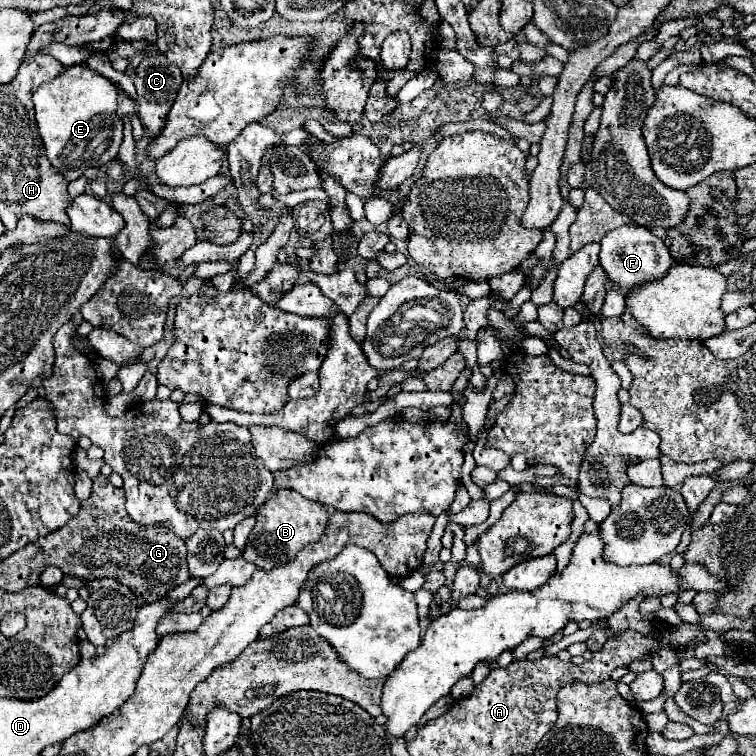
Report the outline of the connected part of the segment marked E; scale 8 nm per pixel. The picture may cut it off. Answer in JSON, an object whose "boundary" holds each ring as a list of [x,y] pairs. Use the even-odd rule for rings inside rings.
{"boundary":[[[86,64],[66,66],[56,80],[42,84],[32,100],[46,156],[66,180],[76,180],[86,168],[104,166],[116,158],[122,144],[122,120],[116,116],[118,88],[108,78]]]}

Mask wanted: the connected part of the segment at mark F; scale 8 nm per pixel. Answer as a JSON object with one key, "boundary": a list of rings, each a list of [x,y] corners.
{"boundary":[[[628,224],[608,232],[600,244],[602,244],[600,266],[604,268],[606,276],[618,286],[618,290],[624,290],[624,292],[638,288],[646,282],[652,282],[656,278],[662,278],[674,264],[664,242],[658,236],[654,236],[648,228],[638,224]]]}

